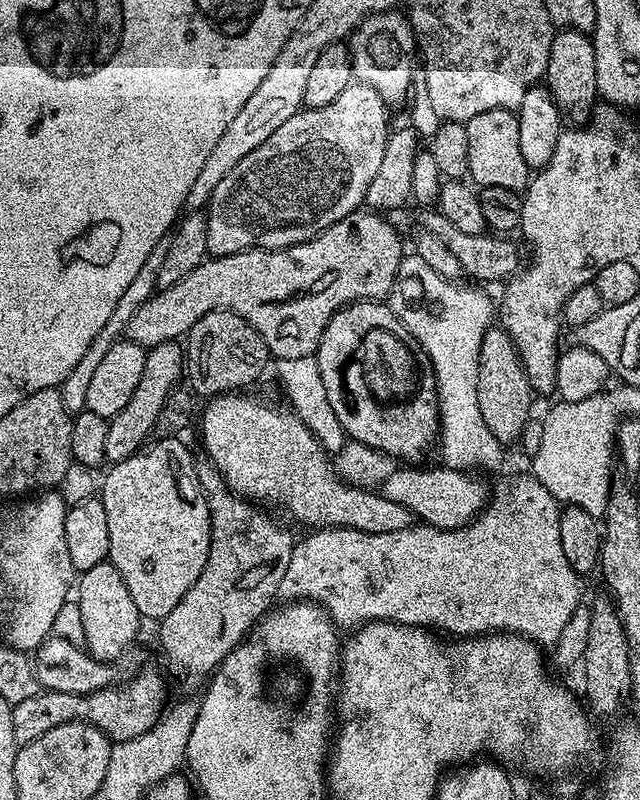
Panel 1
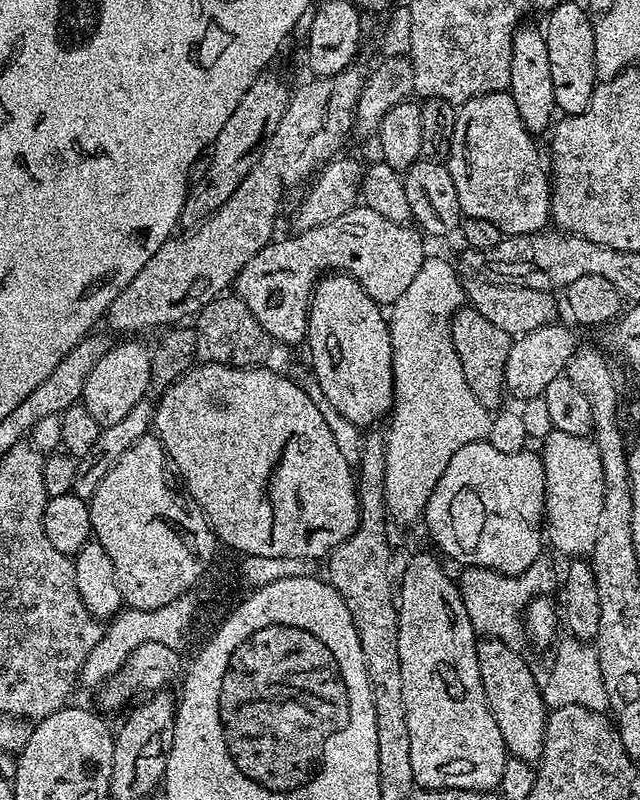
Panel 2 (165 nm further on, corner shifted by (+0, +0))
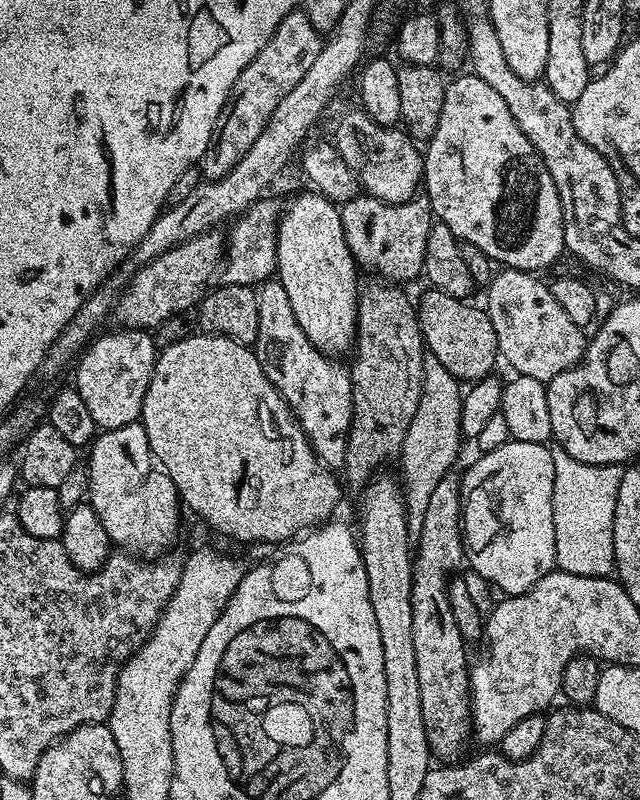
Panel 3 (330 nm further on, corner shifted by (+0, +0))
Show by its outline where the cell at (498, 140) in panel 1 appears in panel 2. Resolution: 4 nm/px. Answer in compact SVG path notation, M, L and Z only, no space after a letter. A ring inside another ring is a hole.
M506 90L470 98L457 107L454 138L446 163L464 216L486 218L504 236L534 234L549 227L550 176L532 140L533 133L526 130L514 98Z

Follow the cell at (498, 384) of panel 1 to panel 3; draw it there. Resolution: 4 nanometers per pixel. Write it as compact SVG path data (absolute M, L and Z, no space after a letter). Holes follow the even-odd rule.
M429 287L427 291L418 300L420 333L424 335L425 349L461 382L475 382L493 375L495 368L492 367L496 360L498 364L500 347L487 311L483 307L475 308L468 300L442 294L433 287Z

